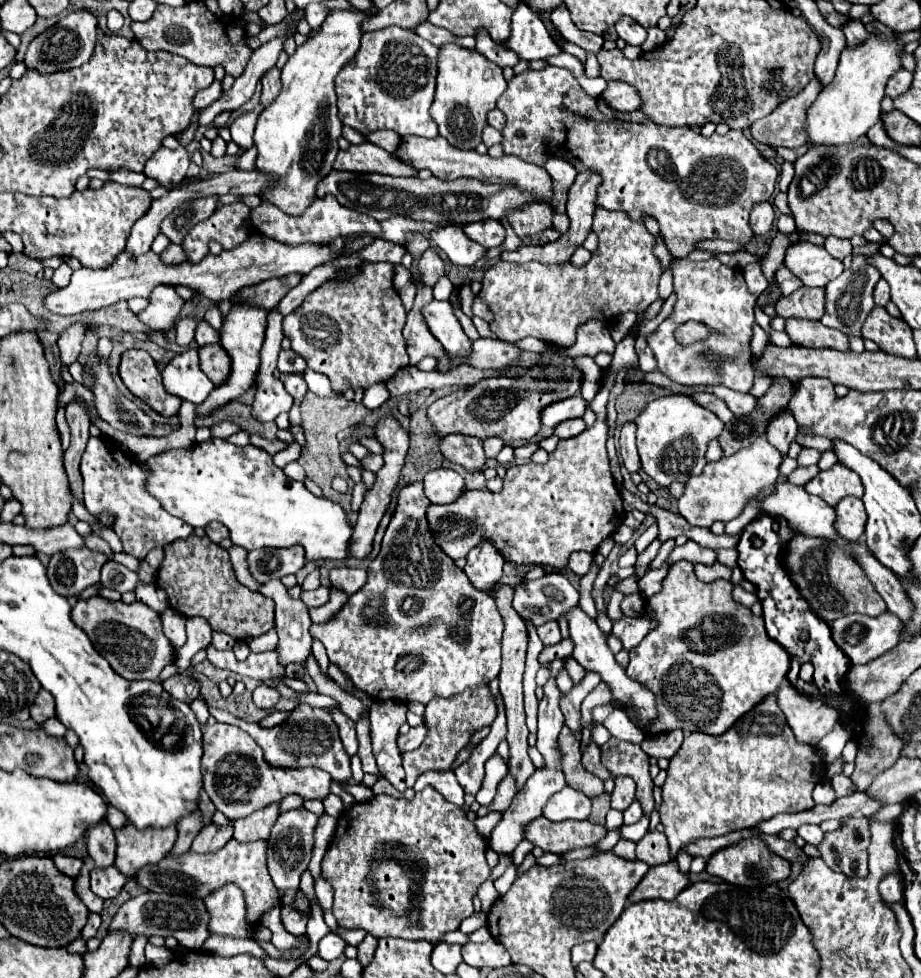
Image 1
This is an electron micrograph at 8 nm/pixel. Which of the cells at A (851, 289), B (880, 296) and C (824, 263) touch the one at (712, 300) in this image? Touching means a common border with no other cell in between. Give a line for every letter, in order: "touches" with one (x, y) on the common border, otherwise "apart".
A: apart
B: apart
C: apart

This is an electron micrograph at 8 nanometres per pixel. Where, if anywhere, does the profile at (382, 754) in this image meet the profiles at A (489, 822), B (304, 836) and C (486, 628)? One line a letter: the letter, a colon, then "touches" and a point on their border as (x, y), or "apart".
A: apart
B: apart
C: touches (391, 699)

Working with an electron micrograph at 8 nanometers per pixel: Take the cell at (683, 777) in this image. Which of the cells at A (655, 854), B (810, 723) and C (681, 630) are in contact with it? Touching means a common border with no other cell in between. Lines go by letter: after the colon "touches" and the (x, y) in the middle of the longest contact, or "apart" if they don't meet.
A: touches (667, 842)
B: touches (790, 726)
C: touches (733, 723)

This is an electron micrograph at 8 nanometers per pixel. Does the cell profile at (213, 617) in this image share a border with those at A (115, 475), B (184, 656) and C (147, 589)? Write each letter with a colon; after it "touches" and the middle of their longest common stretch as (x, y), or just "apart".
A: touches (177, 539)
B: touches (205, 620)
C: touches (165, 593)

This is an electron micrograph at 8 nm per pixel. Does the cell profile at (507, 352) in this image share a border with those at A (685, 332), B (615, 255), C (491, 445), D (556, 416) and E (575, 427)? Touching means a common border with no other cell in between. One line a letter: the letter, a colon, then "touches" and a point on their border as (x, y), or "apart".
A: apart
B: touches (506, 340)
C: apart
D: apart
E: apart

